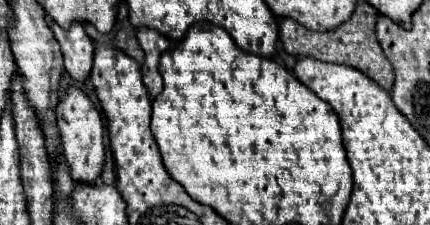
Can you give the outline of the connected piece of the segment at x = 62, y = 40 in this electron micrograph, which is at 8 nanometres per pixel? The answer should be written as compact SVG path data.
M51 22L51 32L55 34L61 46L65 70L75 80L85 80L93 66L93 50L95 50L93 40L85 34L79 22L73 22L67 30L61 28L57 22Z

